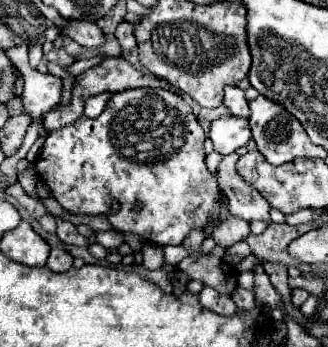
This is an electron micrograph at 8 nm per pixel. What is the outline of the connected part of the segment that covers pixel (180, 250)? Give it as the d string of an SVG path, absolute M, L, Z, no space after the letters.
M166 246L164 248L164 260L166 264L172 264L176 266L180 260L184 260L190 252L184 248L184 246Z

